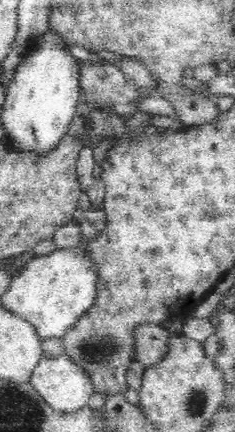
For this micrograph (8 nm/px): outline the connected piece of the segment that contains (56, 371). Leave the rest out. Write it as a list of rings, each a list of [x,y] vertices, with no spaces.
[[[66,351],[59,353],[59,355],[53,355],[53,357],[43,354],[33,368],[30,381],[44,400],[50,403],[53,409],[60,411],[81,409],[85,403],[89,402],[96,389],[89,370],[79,364]]]

